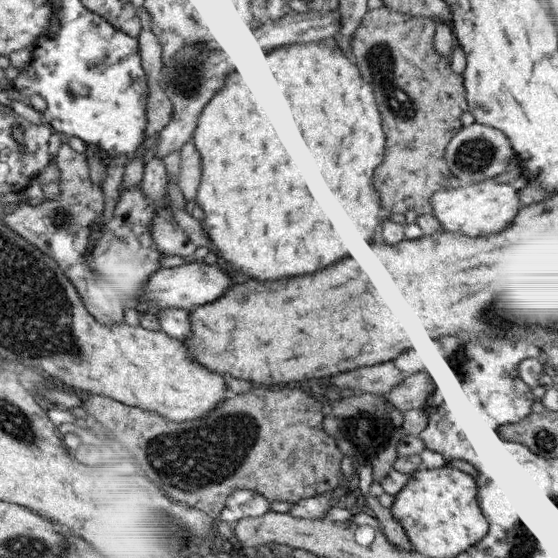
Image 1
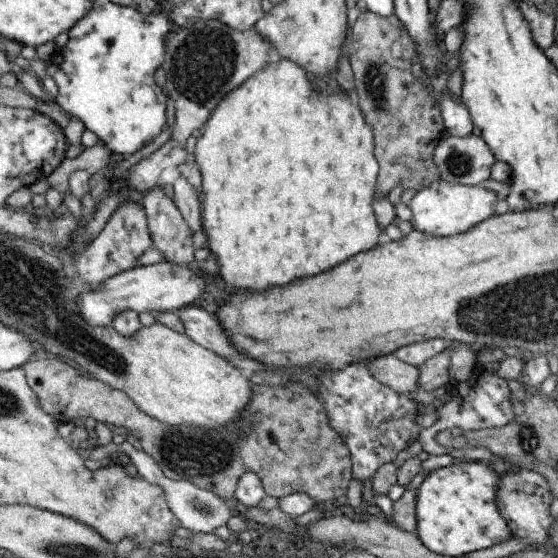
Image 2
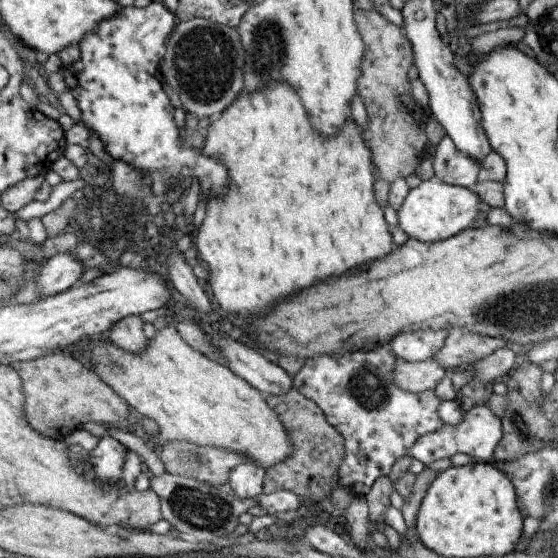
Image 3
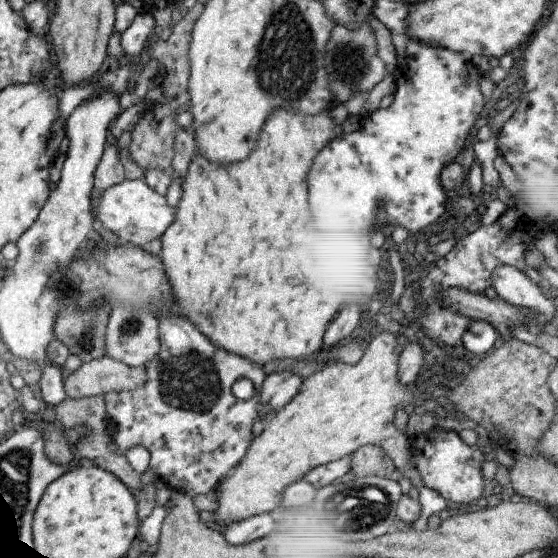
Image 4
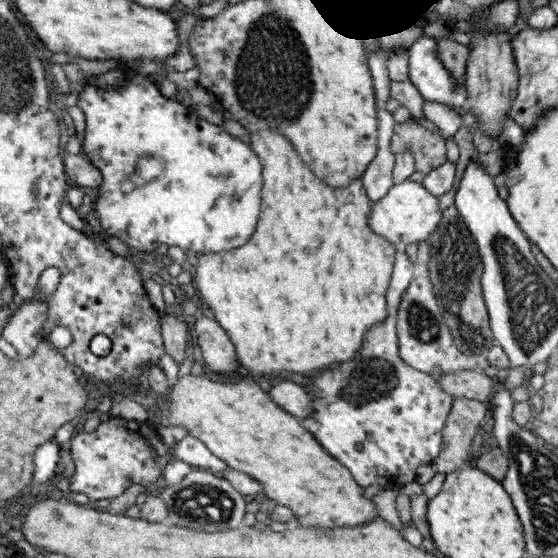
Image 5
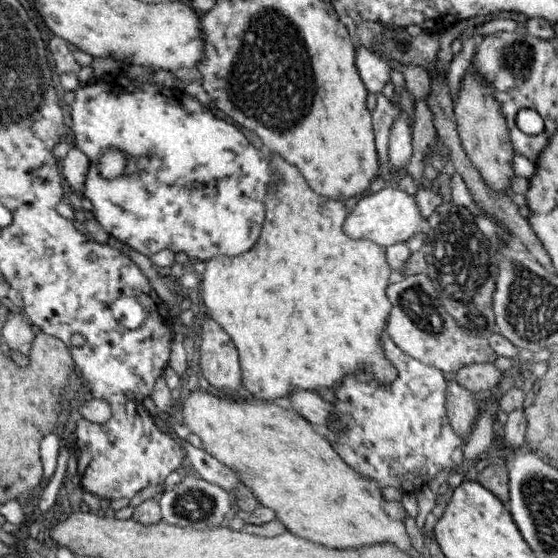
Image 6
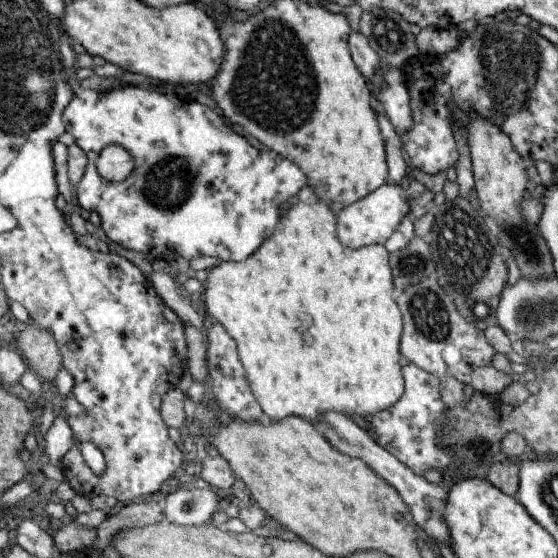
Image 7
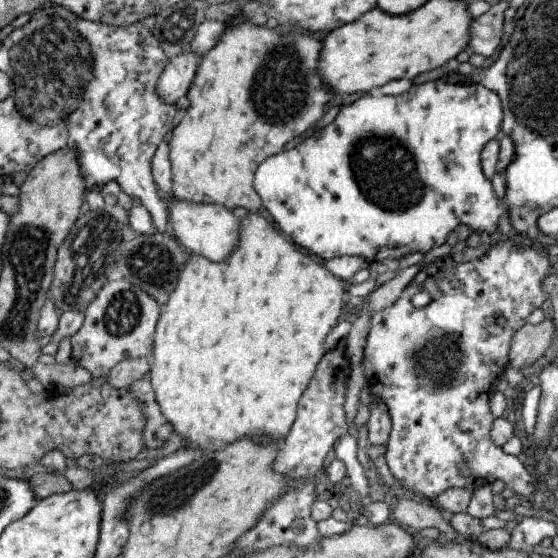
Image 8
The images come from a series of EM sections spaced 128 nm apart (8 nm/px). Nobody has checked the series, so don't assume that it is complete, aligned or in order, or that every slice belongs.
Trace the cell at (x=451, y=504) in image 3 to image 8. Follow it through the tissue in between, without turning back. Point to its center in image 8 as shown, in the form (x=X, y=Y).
(x=54, y=543)

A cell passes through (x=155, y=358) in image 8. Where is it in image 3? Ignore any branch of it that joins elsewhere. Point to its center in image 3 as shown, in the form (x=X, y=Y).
(x=300, y=210)

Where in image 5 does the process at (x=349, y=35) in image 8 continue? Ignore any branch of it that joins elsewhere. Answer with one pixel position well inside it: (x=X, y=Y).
(x=69, y=15)

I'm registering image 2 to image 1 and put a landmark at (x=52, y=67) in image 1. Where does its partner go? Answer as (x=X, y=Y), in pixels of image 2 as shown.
(x=68, y=56)

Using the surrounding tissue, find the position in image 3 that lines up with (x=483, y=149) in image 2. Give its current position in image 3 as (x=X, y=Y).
(x=483, y=149)

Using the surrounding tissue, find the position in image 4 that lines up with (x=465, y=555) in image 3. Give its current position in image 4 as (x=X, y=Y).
(x=92, y=555)

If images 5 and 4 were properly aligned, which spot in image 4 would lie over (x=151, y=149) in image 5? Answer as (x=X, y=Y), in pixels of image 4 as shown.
(x=406, y=148)

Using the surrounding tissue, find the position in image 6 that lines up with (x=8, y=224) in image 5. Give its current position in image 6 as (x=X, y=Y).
(x=4, y=220)

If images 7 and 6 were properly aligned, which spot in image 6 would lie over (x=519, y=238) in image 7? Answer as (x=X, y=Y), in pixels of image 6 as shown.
(x=519, y=249)

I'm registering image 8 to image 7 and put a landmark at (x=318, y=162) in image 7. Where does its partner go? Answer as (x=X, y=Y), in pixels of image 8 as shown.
(x=239, y=162)

